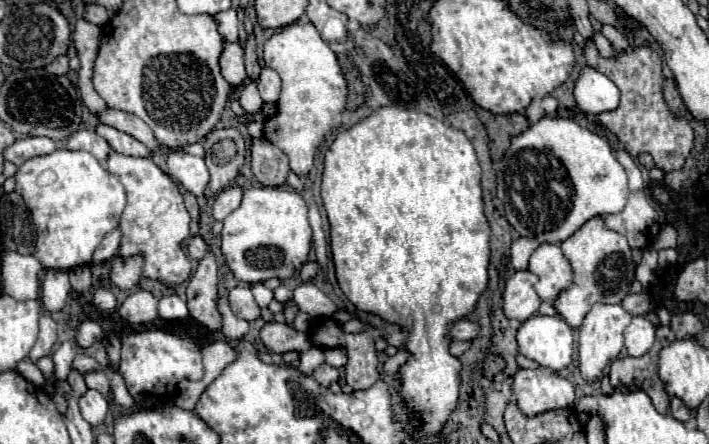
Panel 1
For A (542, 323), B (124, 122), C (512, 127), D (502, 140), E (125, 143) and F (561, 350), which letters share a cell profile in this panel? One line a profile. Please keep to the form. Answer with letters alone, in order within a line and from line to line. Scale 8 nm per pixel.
A F
B
C D
E

